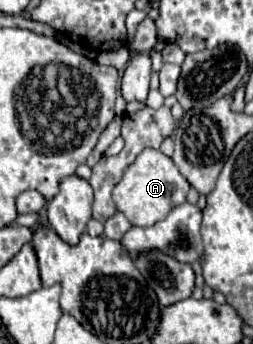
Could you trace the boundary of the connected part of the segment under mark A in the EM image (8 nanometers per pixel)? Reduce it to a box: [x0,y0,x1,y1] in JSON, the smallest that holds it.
[112,148,190,226]

